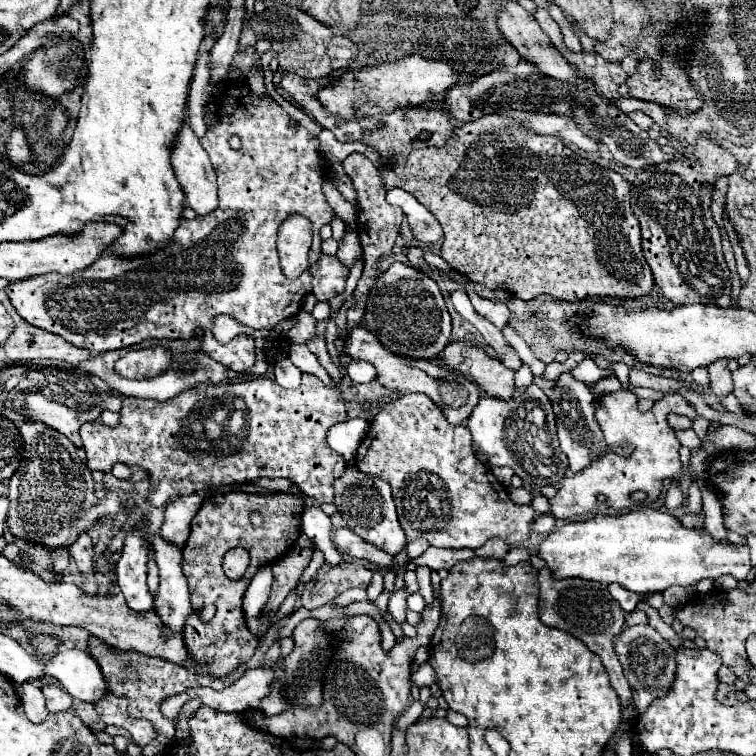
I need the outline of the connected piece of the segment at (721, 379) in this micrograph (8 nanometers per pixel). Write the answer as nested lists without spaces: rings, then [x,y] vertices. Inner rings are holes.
[[[717,360],[707,368],[709,368],[709,376],[711,376],[711,390],[719,398],[731,394],[733,392],[733,378],[731,378],[731,372],[727,368],[727,360]]]

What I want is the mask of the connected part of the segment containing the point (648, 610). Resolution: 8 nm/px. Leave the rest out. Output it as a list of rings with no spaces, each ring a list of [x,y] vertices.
[[[639,602],[637,604],[637,608],[639,610],[643,610],[647,616],[649,616],[649,624],[675,648],[675,650],[679,650],[679,648],[683,648],[685,646],[685,642],[679,638],[679,634],[669,626],[669,624],[665,624],[661,618],[659,618],[659,614],[657,614],[657,610],[655,608],[651,608],[649,604],[645,604],[645,602]]]

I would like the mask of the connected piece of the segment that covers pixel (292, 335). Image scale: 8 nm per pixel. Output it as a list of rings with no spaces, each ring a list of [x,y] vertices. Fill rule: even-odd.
[[[299,312],[297,316],[295,316],[295,320],[297,320],[297,324],[289,330],[289,340],[291,342],[297,342],[297,344],[301,344],[301,342],[307,342],[311,336],[315,336],[315,324],[317,324],[317,320],[309,314],[309,312]]]

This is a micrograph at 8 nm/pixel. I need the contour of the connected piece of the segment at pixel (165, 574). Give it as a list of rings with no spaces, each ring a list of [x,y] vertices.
[[[157,534],[153,538],[155,562],[159,566],[159,594],[155,598],[155,610],[165,622],[167,632],[183,632],[185,620],[191,614],[189,590],[181,572],[181,548],[173,548]]]

